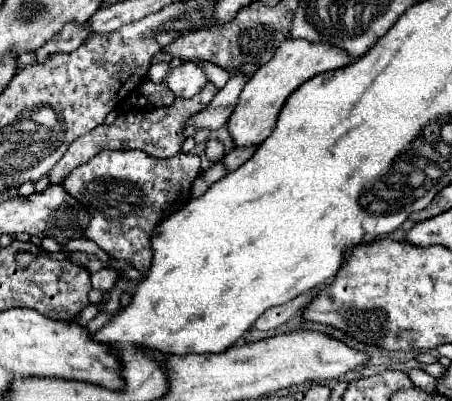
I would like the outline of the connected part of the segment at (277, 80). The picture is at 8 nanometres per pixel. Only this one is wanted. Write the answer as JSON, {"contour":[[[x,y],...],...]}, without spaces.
{"contour":[[[286,39],[278,47],[274,57],[254,73],[254,77],[246,83],[246,87],[240,93],[236,109],[228,119],[228,131],[234,145],[242,149],[260,145],[272,133],[276,117],[292,91],[296,91],[308,79],[326,71],[340,69],[348,63],[350,63],[350,57],[342,53],[340,49],[332,49],[330,45],[310,43],[310,41],[300,41],[300,39]]]}

